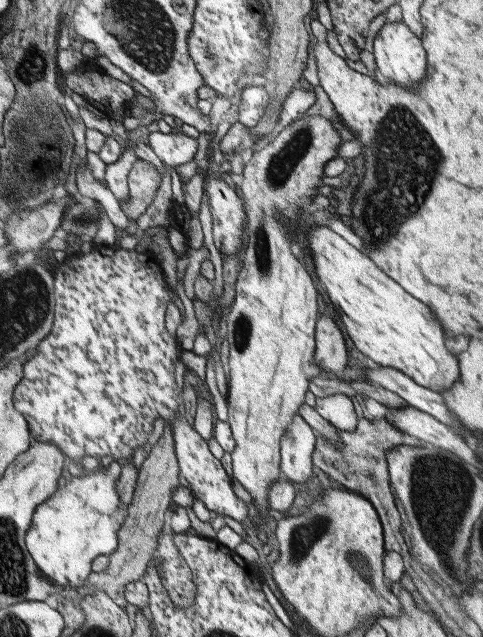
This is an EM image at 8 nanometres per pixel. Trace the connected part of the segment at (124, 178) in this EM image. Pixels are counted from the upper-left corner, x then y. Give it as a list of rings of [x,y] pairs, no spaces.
[[[133,149],[123,152],[116,162],[107,164],[106,181],[108,186],[117,194],[121,203],[125,203],[130,197],[130,175],[140,155]]]

